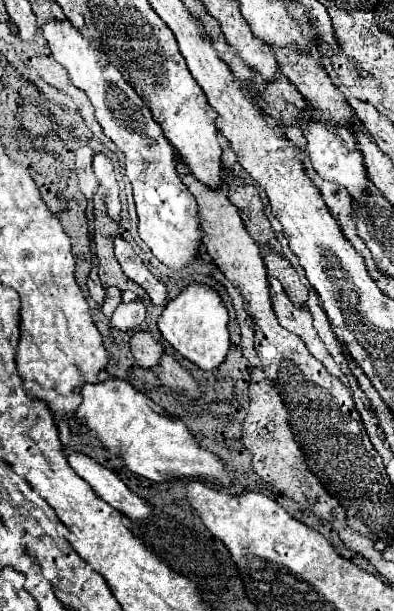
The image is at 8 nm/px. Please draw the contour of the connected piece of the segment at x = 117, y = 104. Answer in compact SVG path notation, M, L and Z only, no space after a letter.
M68 19L48 21L42 25L42 35L46 37L54 59L70 73L70 81L88 95L104 135L110 137L126 155L126 175L134 189L140 239L170 269L190 265L198 255L200 245L196 199L180 181L180 175L174 169L174 149L162 135L160 125L152 119L150 109L140 101L140 95L130 87L130 83L124 81L122 73L108 63L100 45L84 39Z

